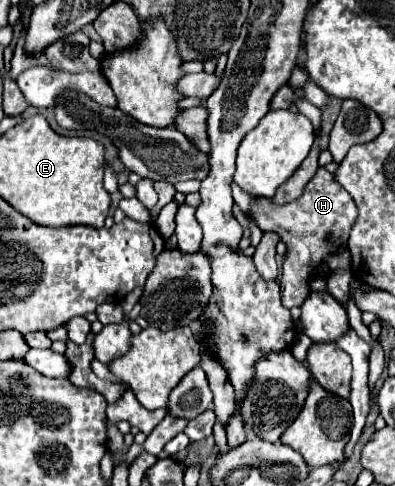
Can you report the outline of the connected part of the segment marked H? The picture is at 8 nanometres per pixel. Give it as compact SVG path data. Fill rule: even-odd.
M323 167L305 185L303 195L297 201L287 205L277 205L271 199L249 195L237 183L231 183L231 189L239 209L245 215L249 215L261 231L279 233L283 243L287 245L283 279L281 279L281 291L283 291L281 295L283 295L283 305L287 309L299 307L305 301L305 295L309 295L309 279L315 263L323 263L323 259L331 255L339 245L347 243L351 223L355 221L357 215L357 207L351 195L347 195L347 191L343 191L343 187L339 187L339 183L333 181L333 175ZM327 237L333 237L333 241L327 241Z

